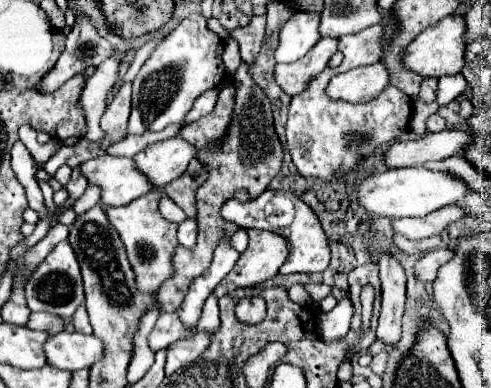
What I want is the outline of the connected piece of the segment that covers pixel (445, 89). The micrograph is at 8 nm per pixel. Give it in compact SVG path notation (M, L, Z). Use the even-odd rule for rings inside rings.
M455 74L455 76L441 76L439 78L439 88L437 88L437 102L443 106L443 104L449 104L451 100L455 100L463 90L465 90L467 82L461 74Z

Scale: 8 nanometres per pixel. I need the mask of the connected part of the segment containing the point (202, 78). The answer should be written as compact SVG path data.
M201 14L187 16L145 60L137 78L133 80L133 106L127 126L127 136L141 136L145 132L161 132L173 122L181 122L193 102L207 90L217 88L225 78L221 60L223 42L207 28Z

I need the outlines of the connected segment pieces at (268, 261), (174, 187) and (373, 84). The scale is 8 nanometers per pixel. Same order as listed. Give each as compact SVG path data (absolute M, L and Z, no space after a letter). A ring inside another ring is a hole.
M249 228L249 246L239 256L235 268L229 272L225 282L231 282L227 292L235 288L255 286L275 276L287 258L287 242L283 236L275 236L275 232Z
M191 160L187 172L179 176L179 180L173 180L163 188L163 192L189 216L195 218L195 190L203 184L207 178L207 172L199 160Z
M377 62L371 66L359 66L359 68L333 76L327 86L327 94L333 100L359 104L379 96L379 92L383 92L387 84L391 84L389 70L383 62Z

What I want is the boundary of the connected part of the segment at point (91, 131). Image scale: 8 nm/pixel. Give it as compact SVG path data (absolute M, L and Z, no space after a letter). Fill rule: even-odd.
M109 58L101 63L95 74L87 80L81 95L81 104L85 110L85 134L83 138L89 142L101 142L103 130L100 127L100 119L105 112L105 98L119 76L119 64L117 58Z

